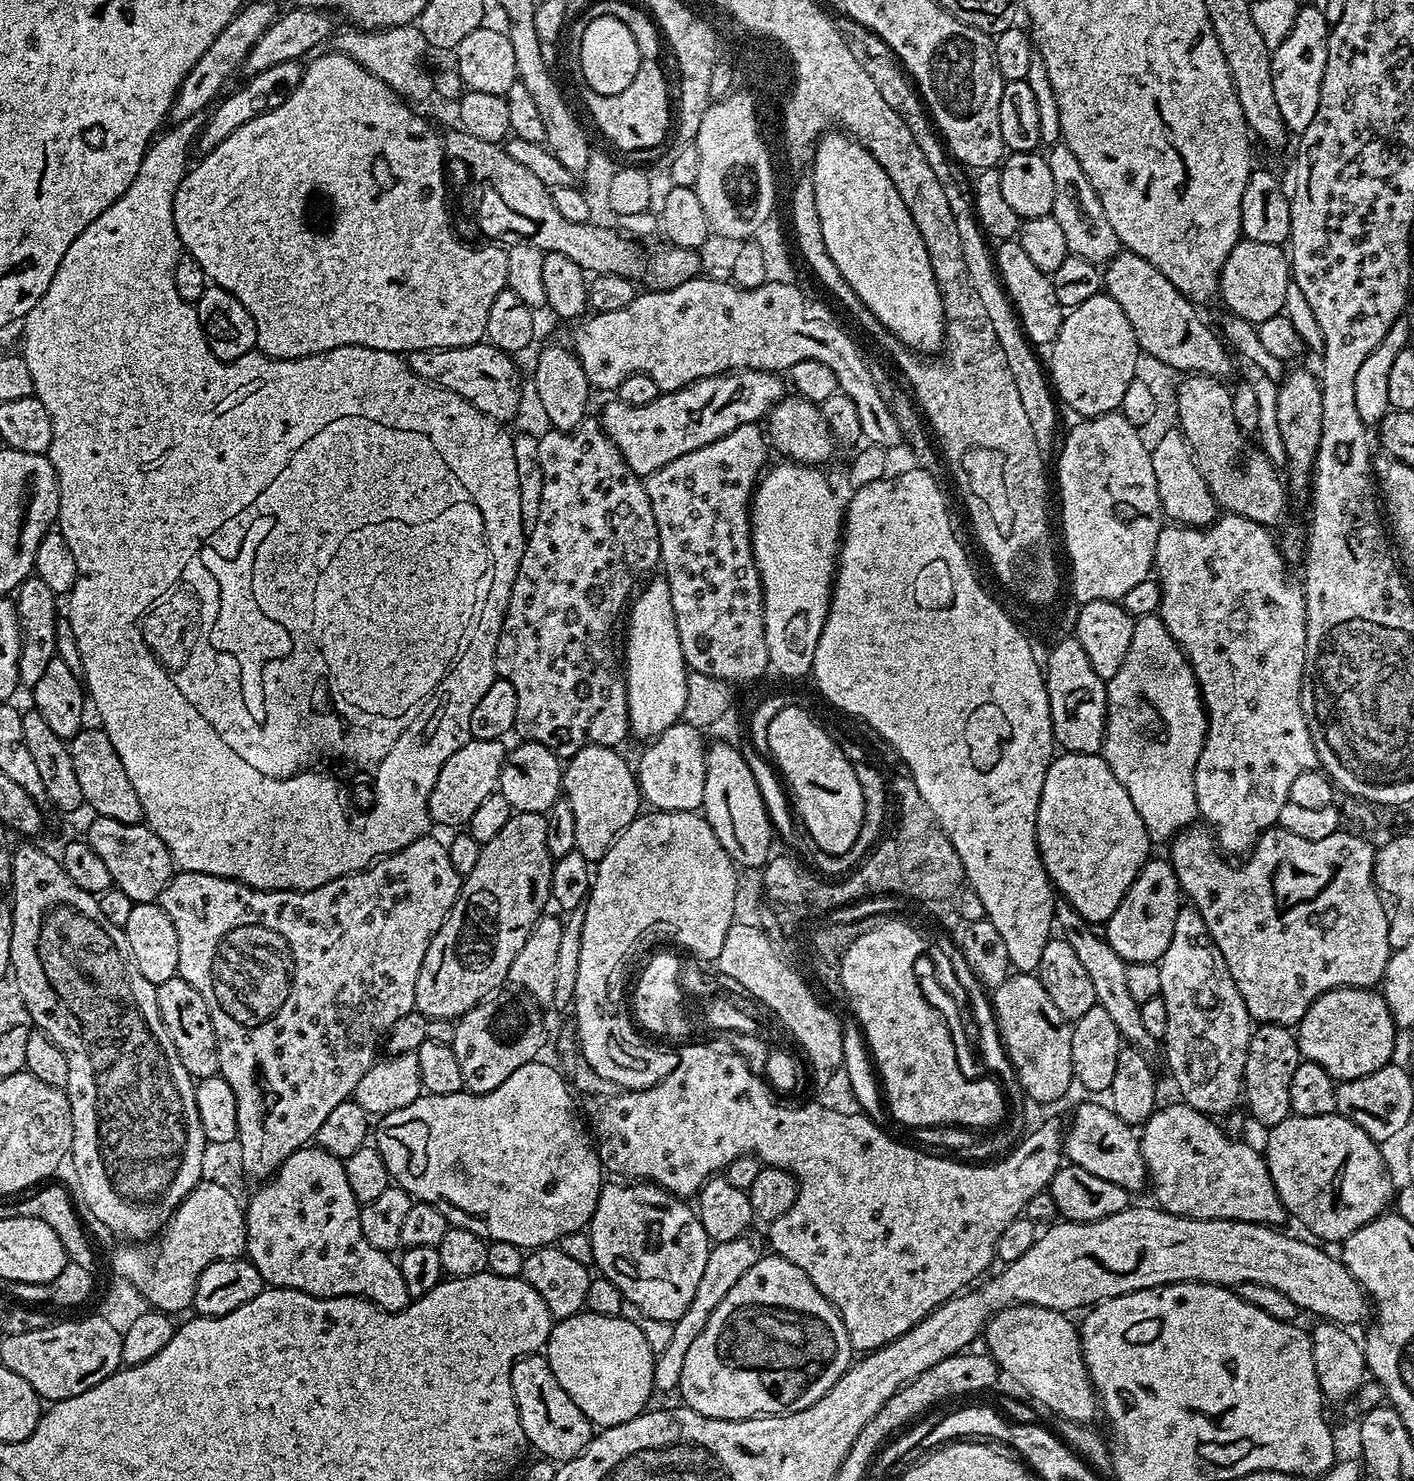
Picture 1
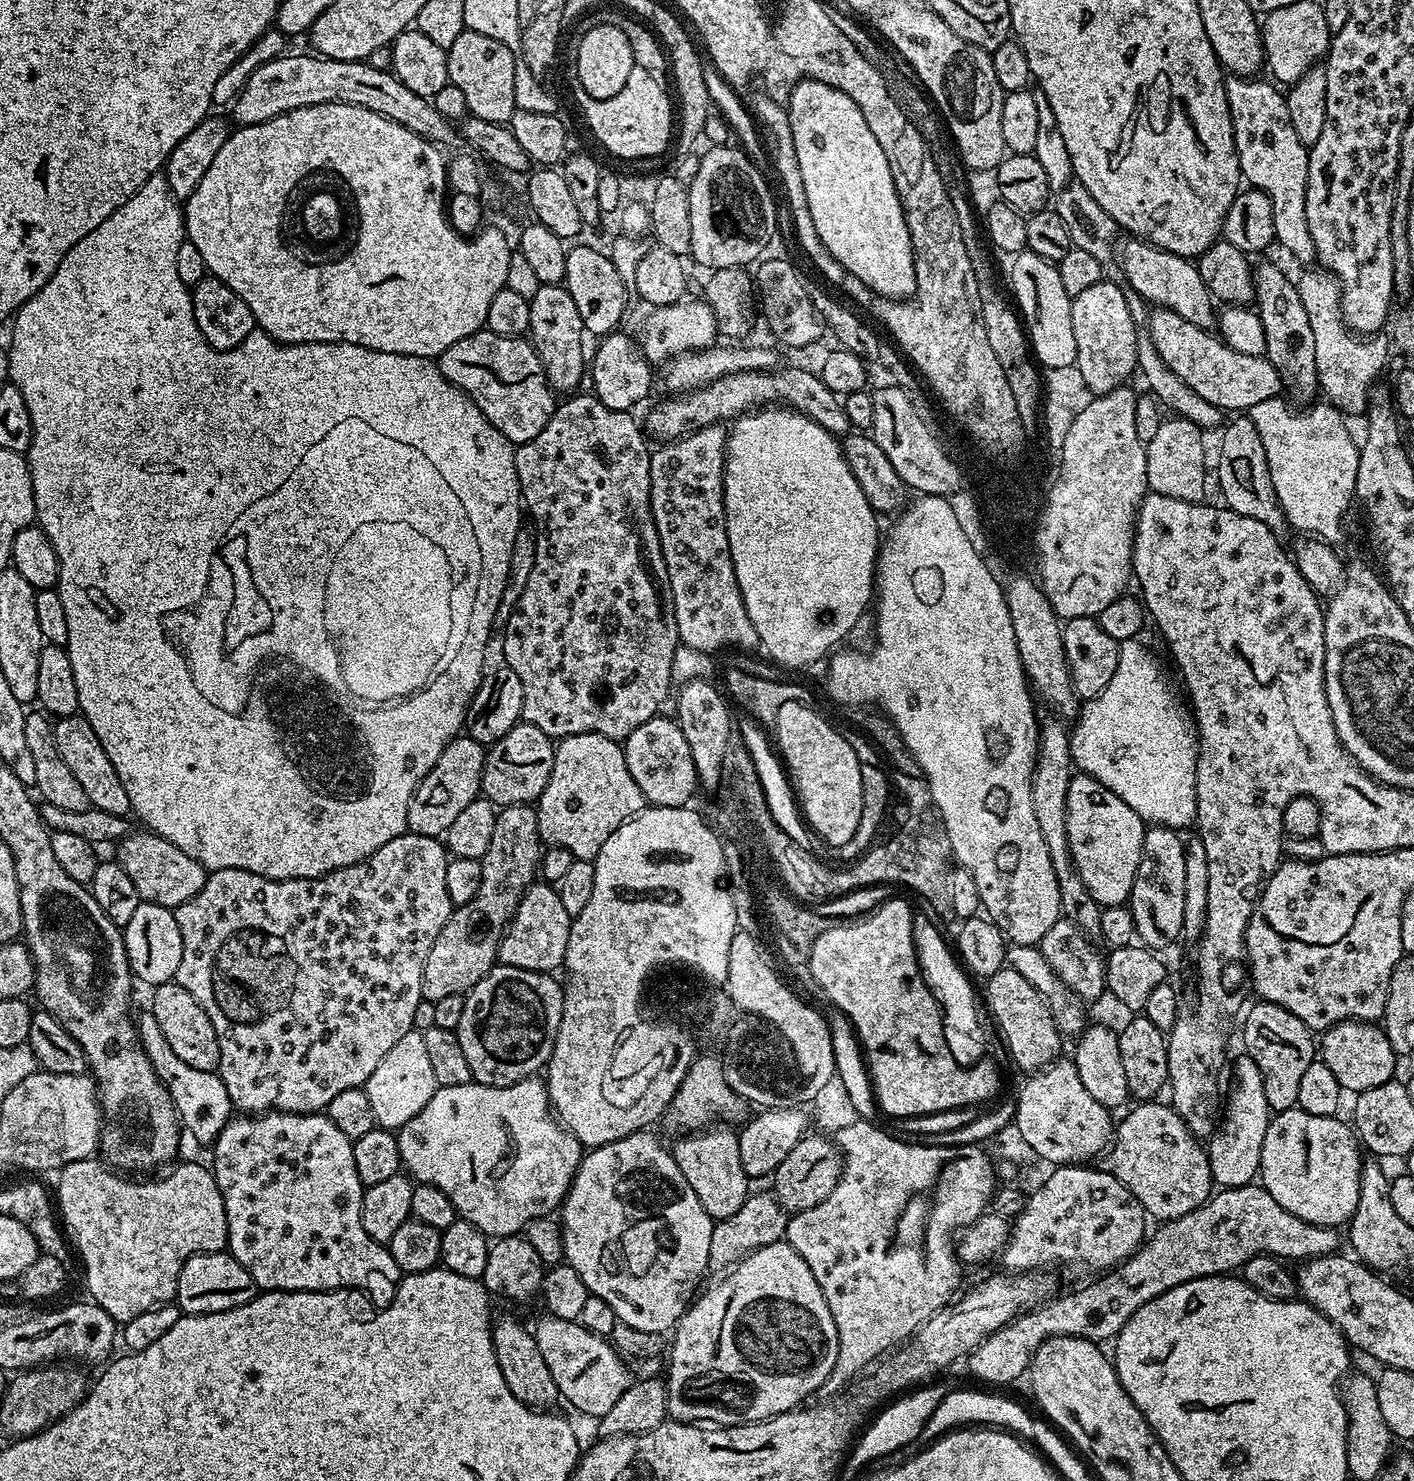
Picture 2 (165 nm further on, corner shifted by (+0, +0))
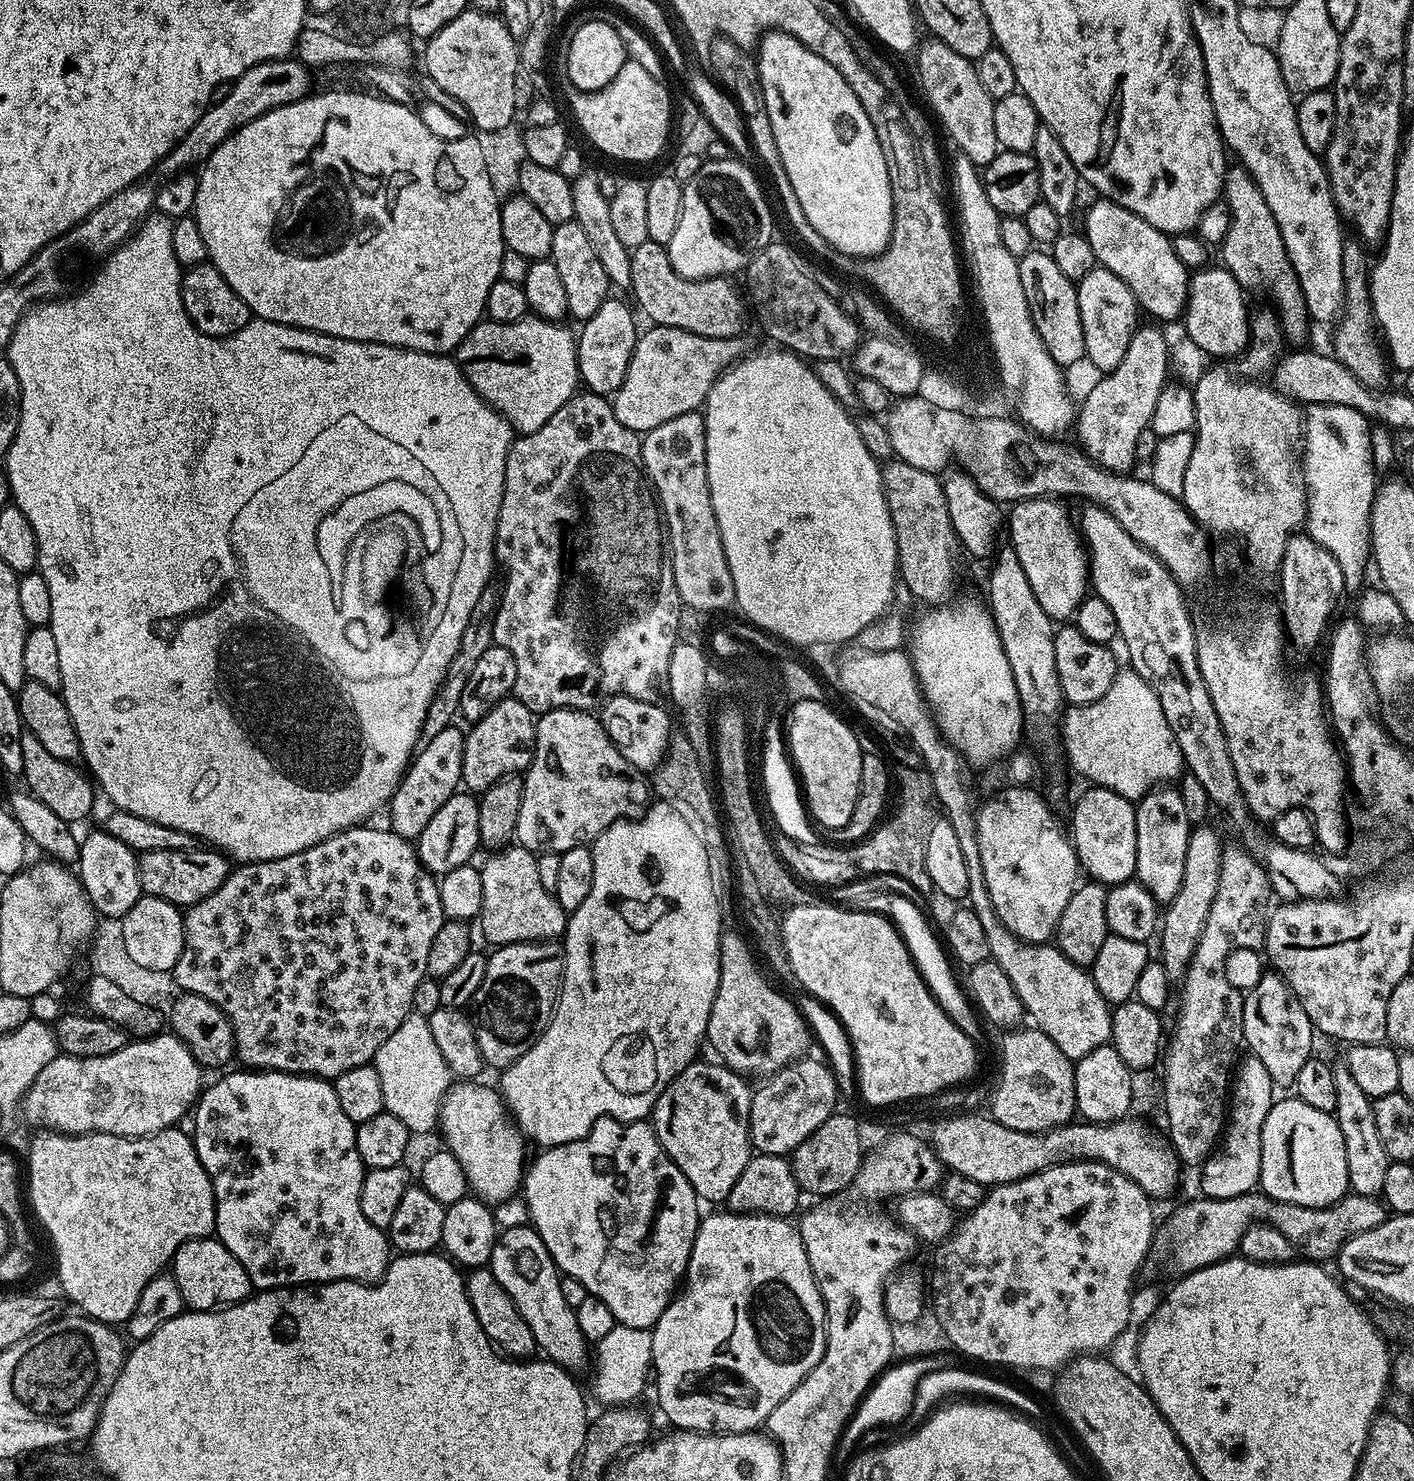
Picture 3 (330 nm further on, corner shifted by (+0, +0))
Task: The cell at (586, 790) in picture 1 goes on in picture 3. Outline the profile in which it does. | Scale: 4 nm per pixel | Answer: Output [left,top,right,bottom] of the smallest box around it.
[516,708,650,854]

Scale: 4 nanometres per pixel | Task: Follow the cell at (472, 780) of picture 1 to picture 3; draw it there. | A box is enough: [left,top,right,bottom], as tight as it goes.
[387,726,464,842]

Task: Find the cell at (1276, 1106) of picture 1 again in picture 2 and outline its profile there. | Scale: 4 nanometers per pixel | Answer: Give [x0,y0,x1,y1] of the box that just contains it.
[1243,1002,1317,1113]

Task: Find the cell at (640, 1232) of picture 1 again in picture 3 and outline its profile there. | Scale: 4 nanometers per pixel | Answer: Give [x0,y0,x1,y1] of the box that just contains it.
[522,1116,702,1329]

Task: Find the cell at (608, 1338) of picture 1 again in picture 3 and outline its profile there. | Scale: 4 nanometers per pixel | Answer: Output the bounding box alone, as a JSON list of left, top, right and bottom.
[490,1227,590,1370]

